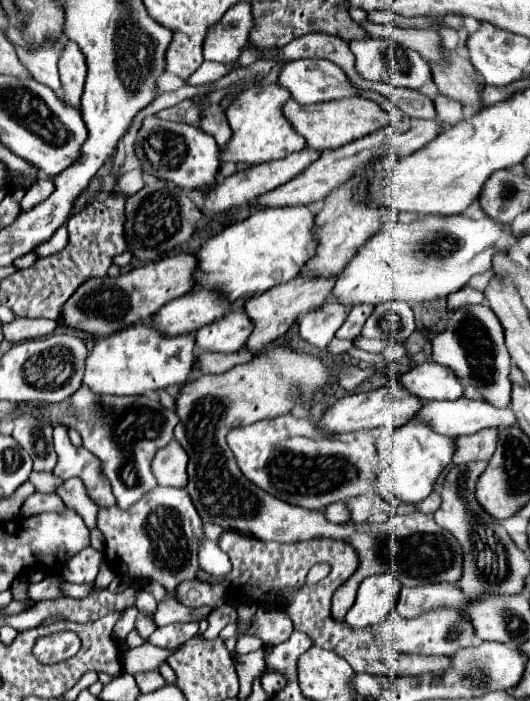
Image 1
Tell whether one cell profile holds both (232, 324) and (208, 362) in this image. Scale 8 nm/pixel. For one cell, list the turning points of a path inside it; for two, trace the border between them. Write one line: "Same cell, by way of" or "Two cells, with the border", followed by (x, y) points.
Two cells, with the border (199, 351), (229, 354), (238, 353), (239, 351), (246, 350)

